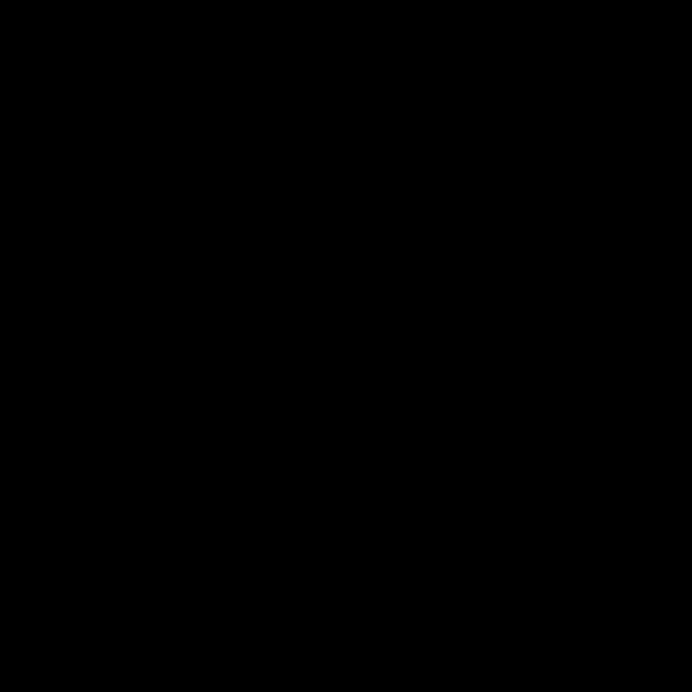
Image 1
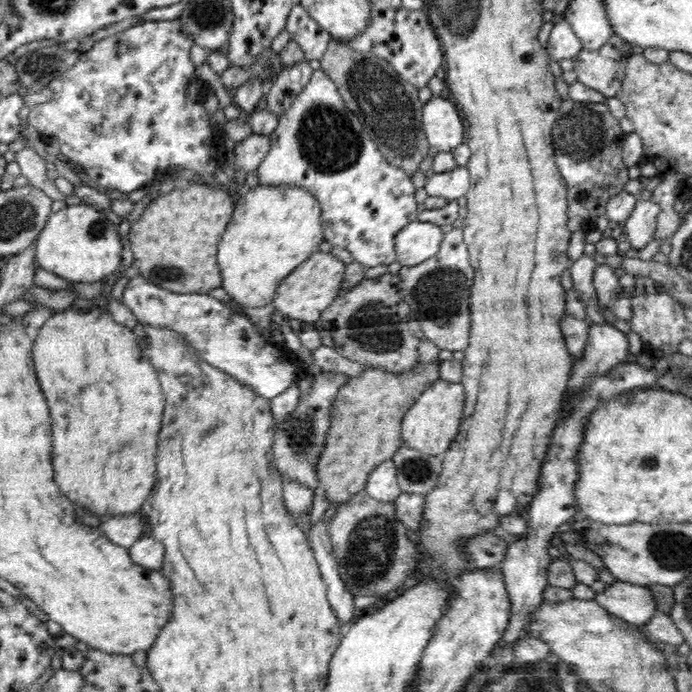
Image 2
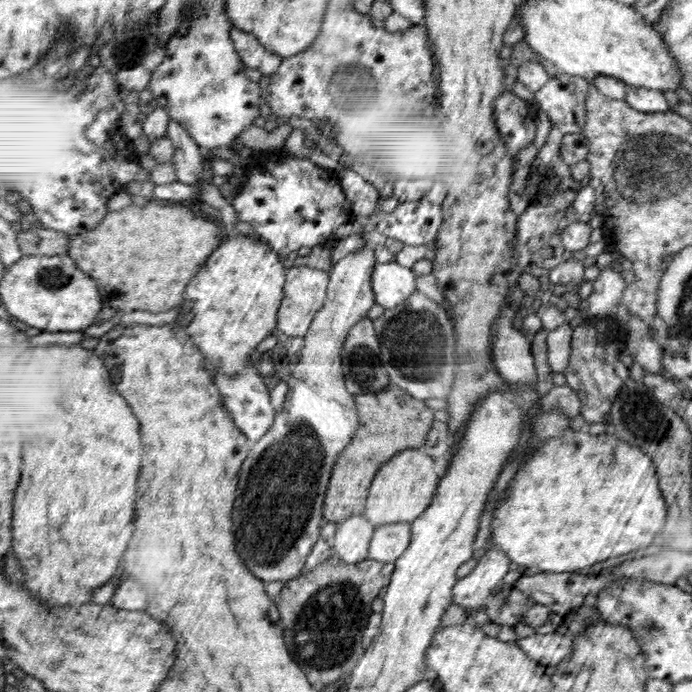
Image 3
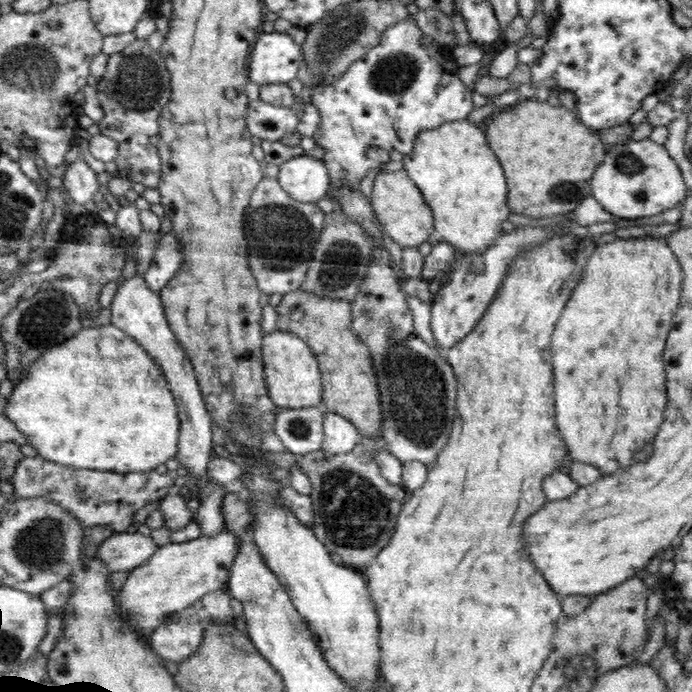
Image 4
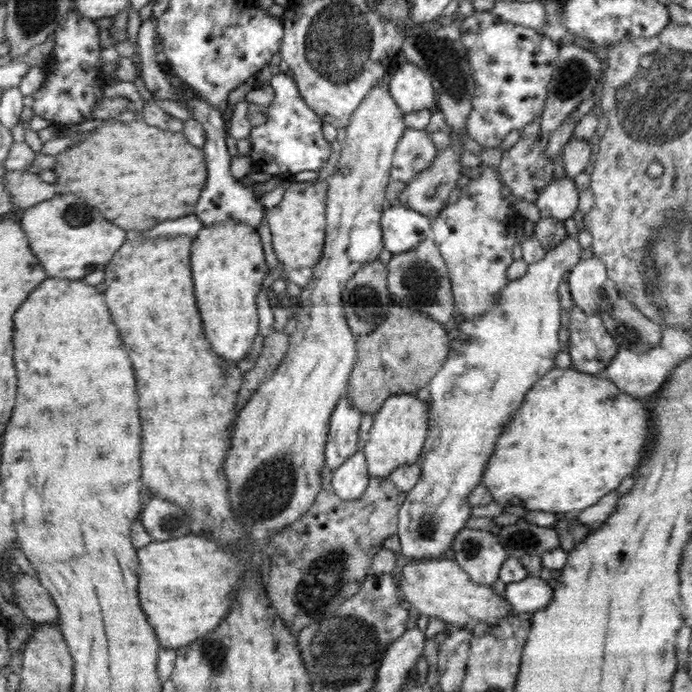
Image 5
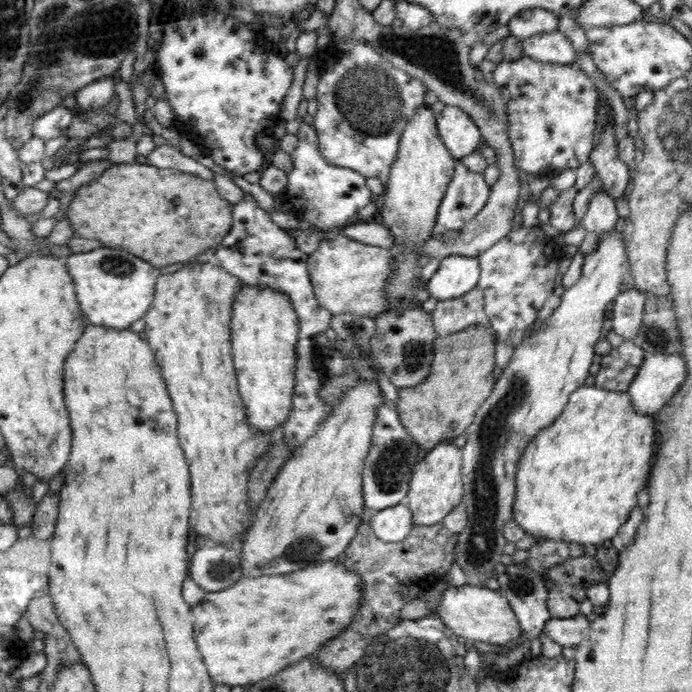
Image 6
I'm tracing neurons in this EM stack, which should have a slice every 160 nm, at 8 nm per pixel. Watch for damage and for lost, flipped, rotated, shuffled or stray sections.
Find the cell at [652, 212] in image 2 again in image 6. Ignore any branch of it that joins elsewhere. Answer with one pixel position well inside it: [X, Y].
[629, 305]

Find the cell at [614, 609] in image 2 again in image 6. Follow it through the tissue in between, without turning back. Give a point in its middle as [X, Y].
[565, 633]

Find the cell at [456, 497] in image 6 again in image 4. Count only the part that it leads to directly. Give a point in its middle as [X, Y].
[291, 376]

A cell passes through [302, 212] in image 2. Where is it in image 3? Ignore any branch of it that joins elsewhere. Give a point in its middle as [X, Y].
[233, 308]

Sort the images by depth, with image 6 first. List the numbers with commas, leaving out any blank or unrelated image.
6, 5, 3, 4, 2

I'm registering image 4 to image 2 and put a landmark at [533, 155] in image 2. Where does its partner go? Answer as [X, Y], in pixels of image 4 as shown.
[184, 96]

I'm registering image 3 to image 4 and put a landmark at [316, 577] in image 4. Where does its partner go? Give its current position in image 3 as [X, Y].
[367, 688]

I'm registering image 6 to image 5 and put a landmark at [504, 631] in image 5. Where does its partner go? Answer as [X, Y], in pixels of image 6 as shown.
[558, 666]

